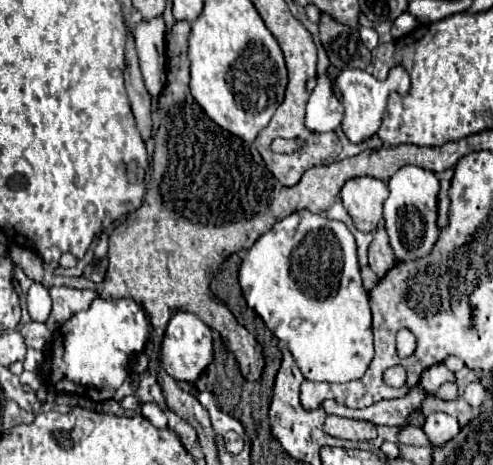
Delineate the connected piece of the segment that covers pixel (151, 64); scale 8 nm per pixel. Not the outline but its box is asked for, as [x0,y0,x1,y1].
[132,17,166,97]

